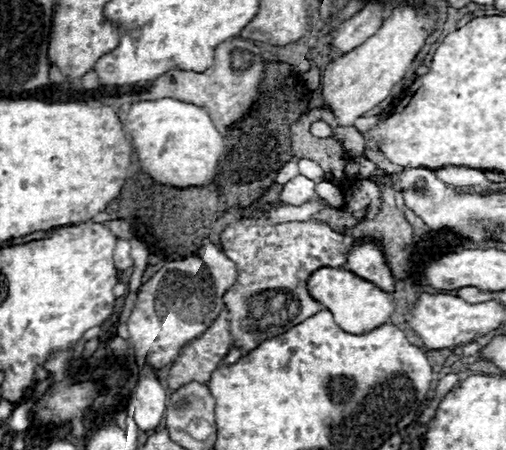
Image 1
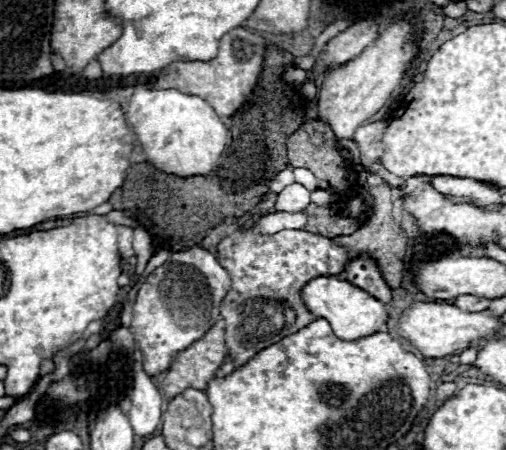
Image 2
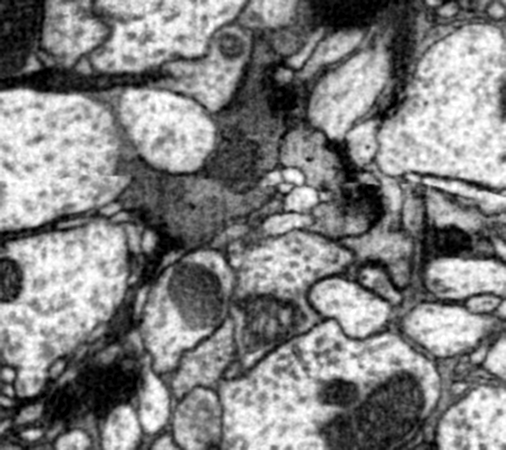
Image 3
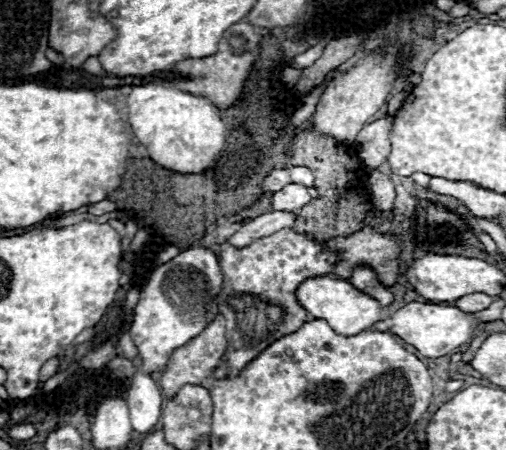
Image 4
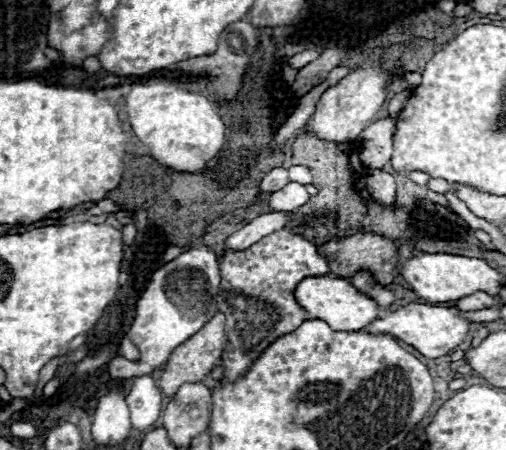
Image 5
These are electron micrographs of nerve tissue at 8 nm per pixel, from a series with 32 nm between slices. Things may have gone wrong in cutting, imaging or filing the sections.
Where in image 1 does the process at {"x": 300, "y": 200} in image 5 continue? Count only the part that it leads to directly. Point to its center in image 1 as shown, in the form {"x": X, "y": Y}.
{"x": 299, "y": 191}

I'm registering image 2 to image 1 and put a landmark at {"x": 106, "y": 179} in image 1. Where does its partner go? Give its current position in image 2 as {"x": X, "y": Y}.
{"x": 110, "y": 170}

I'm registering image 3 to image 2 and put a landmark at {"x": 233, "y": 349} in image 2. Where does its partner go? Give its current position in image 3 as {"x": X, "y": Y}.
{"x": 242, "y": 349}

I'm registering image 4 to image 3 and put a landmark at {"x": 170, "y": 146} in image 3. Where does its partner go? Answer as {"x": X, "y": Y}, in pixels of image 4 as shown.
{"x": 179, "y": 146}

